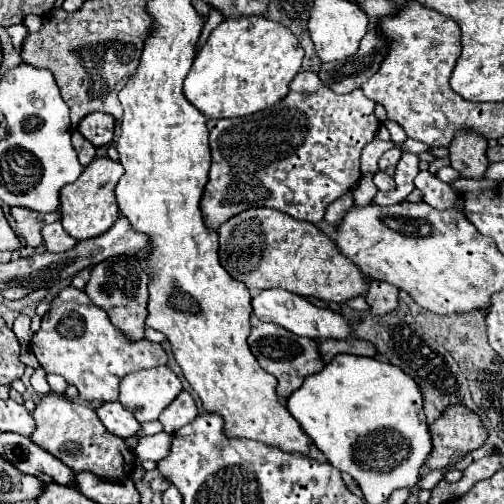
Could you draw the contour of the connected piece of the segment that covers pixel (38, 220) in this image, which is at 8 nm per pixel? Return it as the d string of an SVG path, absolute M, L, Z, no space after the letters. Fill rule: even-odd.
M12 207L10 215L16 221L16 229L20 231L20 235L26 239L26 243L30 247L38 247L42 243L42 235L40 229L46 225L46 221L58 221L60 213L34 213L30 209L22 209L22 207Z

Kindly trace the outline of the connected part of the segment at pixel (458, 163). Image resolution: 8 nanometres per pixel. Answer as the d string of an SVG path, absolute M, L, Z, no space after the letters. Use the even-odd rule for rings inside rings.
M458 133L454 145L450 145L450 165L460 173L460 177L486 179L490 163L486 161L486 139L476 133Z

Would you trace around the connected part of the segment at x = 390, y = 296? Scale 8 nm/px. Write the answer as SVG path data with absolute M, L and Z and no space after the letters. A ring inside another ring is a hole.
M370 281L370 289L368 289L368 295L366 295L366 301L368 301L370 311L374 315L390 313L398 305L398 289L394 285L390 285L390 283Z

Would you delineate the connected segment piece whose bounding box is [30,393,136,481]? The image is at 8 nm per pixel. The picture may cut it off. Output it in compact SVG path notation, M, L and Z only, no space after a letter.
M50 393L38 401L32 417L36 421L36 431L32 433L30 439L38 447L60 459L64 465L68 465L72 471L76 473L90 471L102 479L112 481L122 481L130 477L136 461L134 453L126 447L122 439L108 433L108 429L102 425L94 409L82 403L68 401L64 395Z

